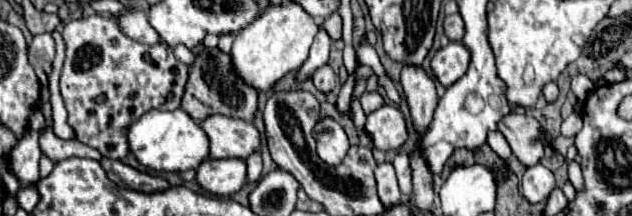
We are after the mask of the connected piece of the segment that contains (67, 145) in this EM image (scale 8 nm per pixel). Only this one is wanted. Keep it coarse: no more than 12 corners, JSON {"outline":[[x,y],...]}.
{"outline":[[52,124],[40,138],[46,158],[60,162],[66,158],[102,156],[80,140],[60,140]]}

